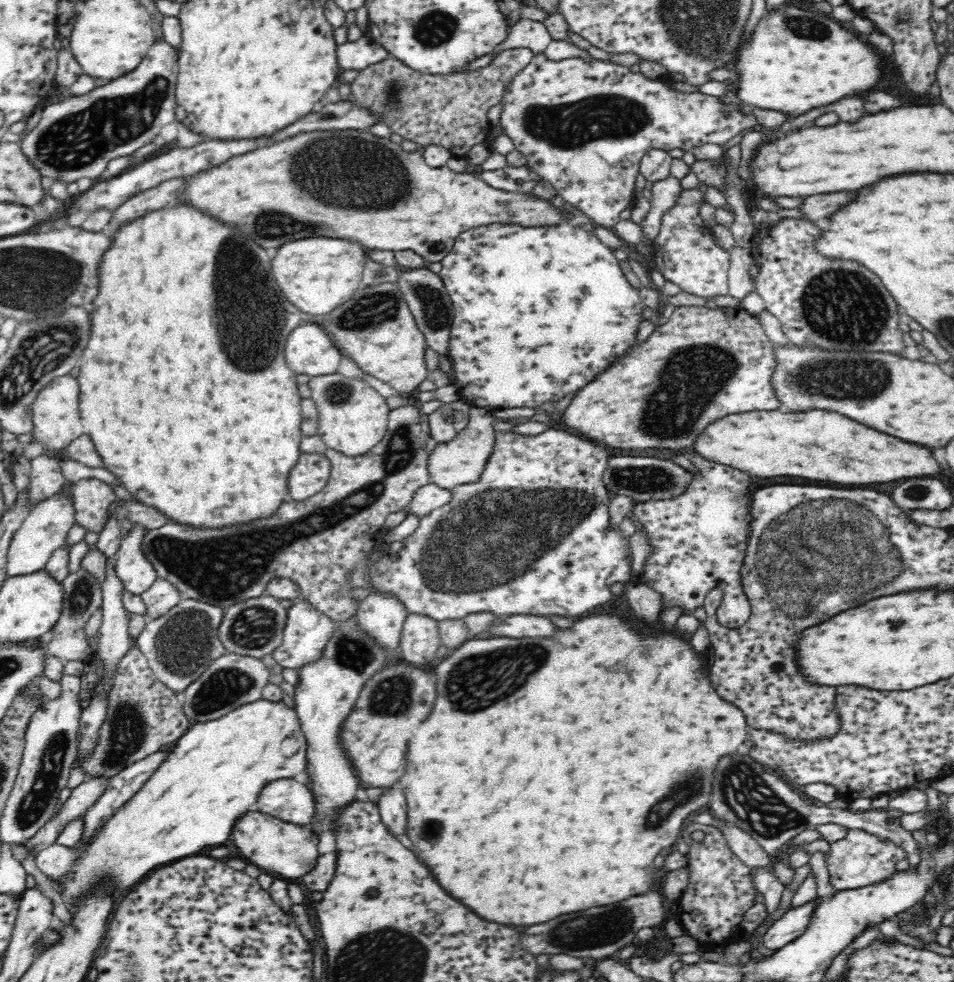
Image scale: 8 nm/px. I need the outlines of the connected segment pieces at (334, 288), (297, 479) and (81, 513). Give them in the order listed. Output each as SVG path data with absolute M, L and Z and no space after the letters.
M306 238L292 240L278 248L272 260L272 272L284 296L306 314L330 314L340 304L350 300L360 288L362 270L366 264L366 250L350 240L338 238Z
M301 453L286 483L291 500L308 500L321 492L328 483L330 474L331 465L325 455Z
M90 478L80 480L74 486L74 518L86 531L100 533L106 525L111 504L118 501L115 490Z

